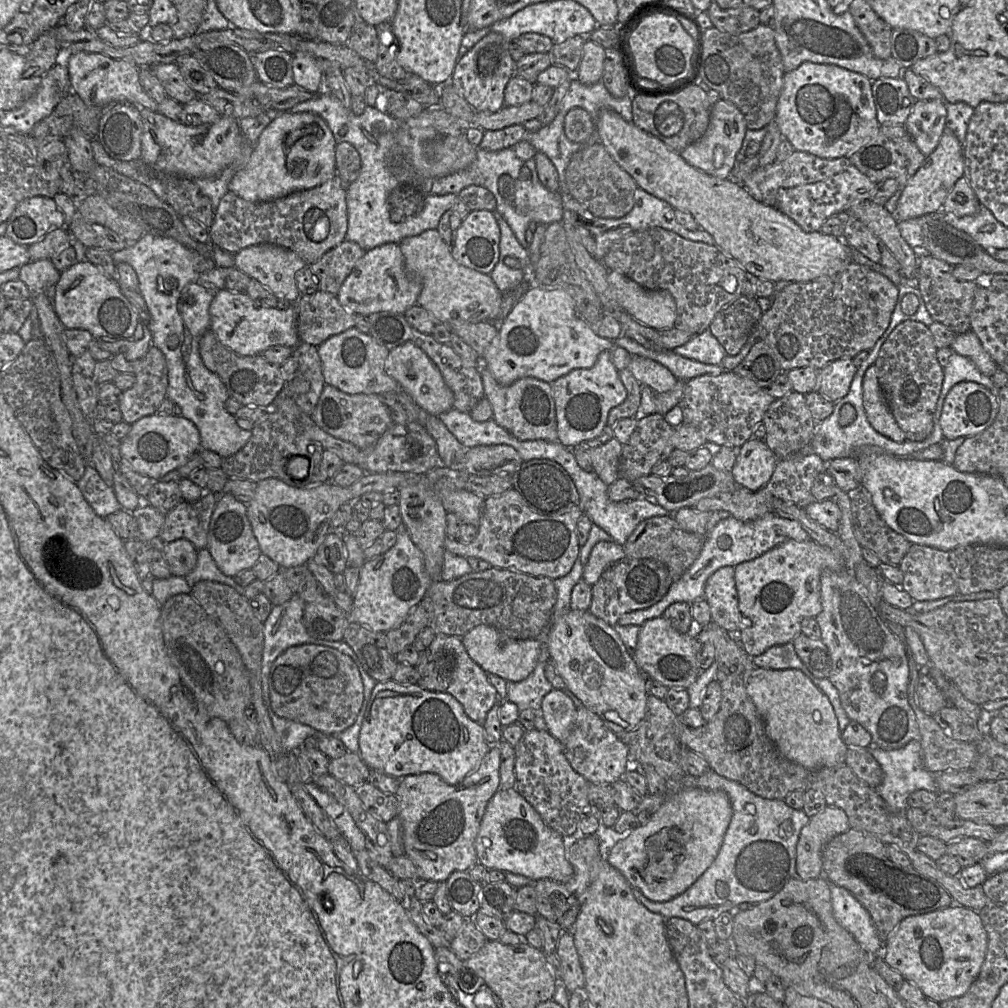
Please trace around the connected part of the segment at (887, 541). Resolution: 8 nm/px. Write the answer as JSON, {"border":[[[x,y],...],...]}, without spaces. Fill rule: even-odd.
{"border":[[[863,487],[848,492],[851,500],[854,535],[862,548],[874,552],[881,563],[899,566],[911,543],[882,520]]]}

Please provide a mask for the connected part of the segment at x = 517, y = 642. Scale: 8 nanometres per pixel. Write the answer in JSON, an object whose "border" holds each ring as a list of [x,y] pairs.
{"border":[[[478,625],[466,633],[462,643],[471,657],[486,673],[495,674],[507,682],[520,682],[526,679],[534,670],[540,655],[540,642],[537,639],[507,638],[501,642],[500,632],[489,625]]]}

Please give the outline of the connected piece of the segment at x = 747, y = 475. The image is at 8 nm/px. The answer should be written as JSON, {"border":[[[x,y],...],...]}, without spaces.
{"border":[[[751,438],[737,449],[731,474],[740,487],[755,492],[769,482],[778,460],[764,440]]]}

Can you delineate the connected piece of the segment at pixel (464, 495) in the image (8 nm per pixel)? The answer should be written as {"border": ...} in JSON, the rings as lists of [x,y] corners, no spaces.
{"border":[[[465,489],[438,496],[447,513],[455,514],[463,524],[478,527],[486,497]]]}

